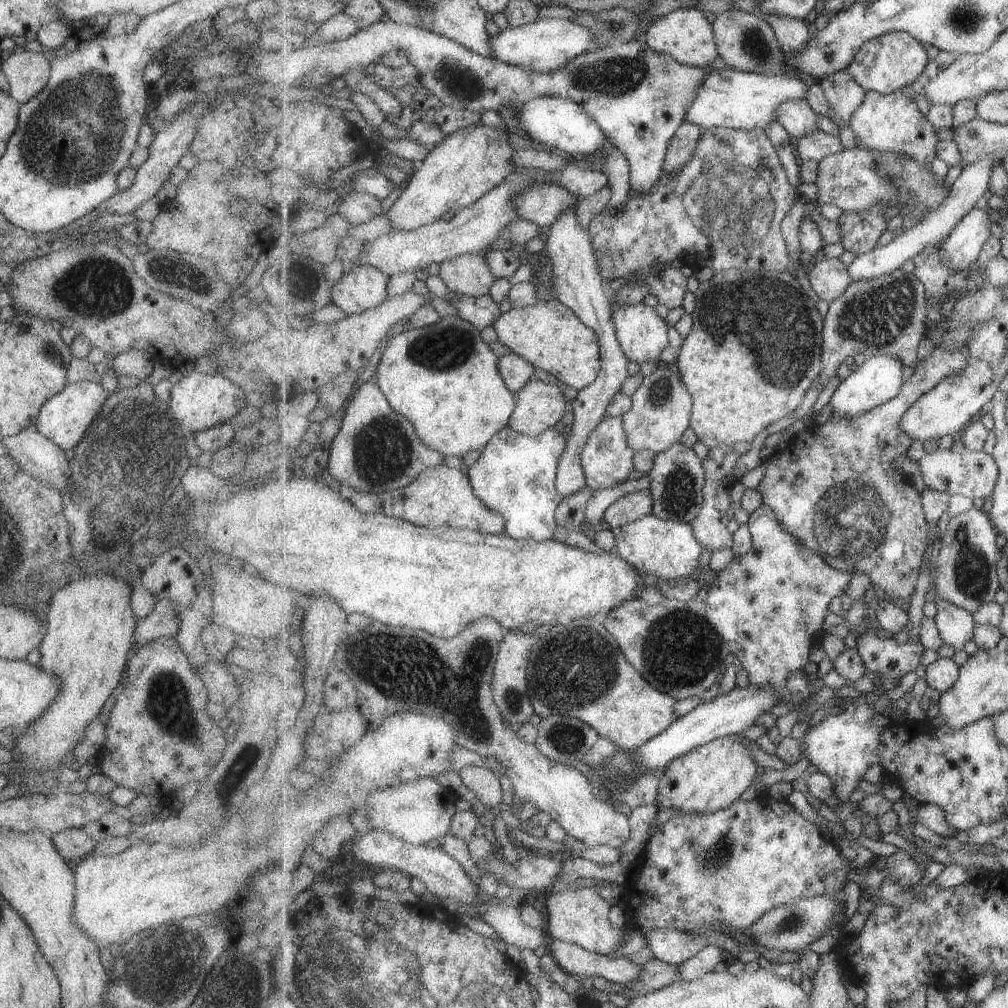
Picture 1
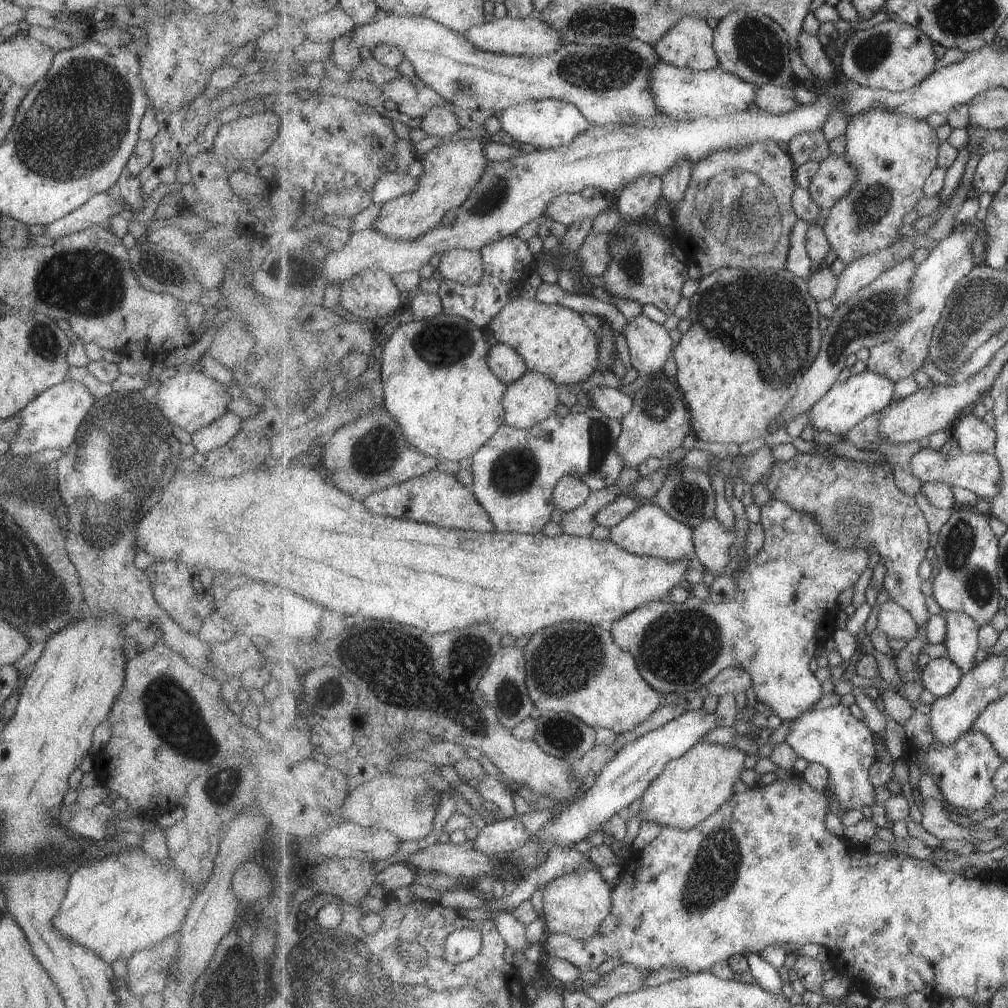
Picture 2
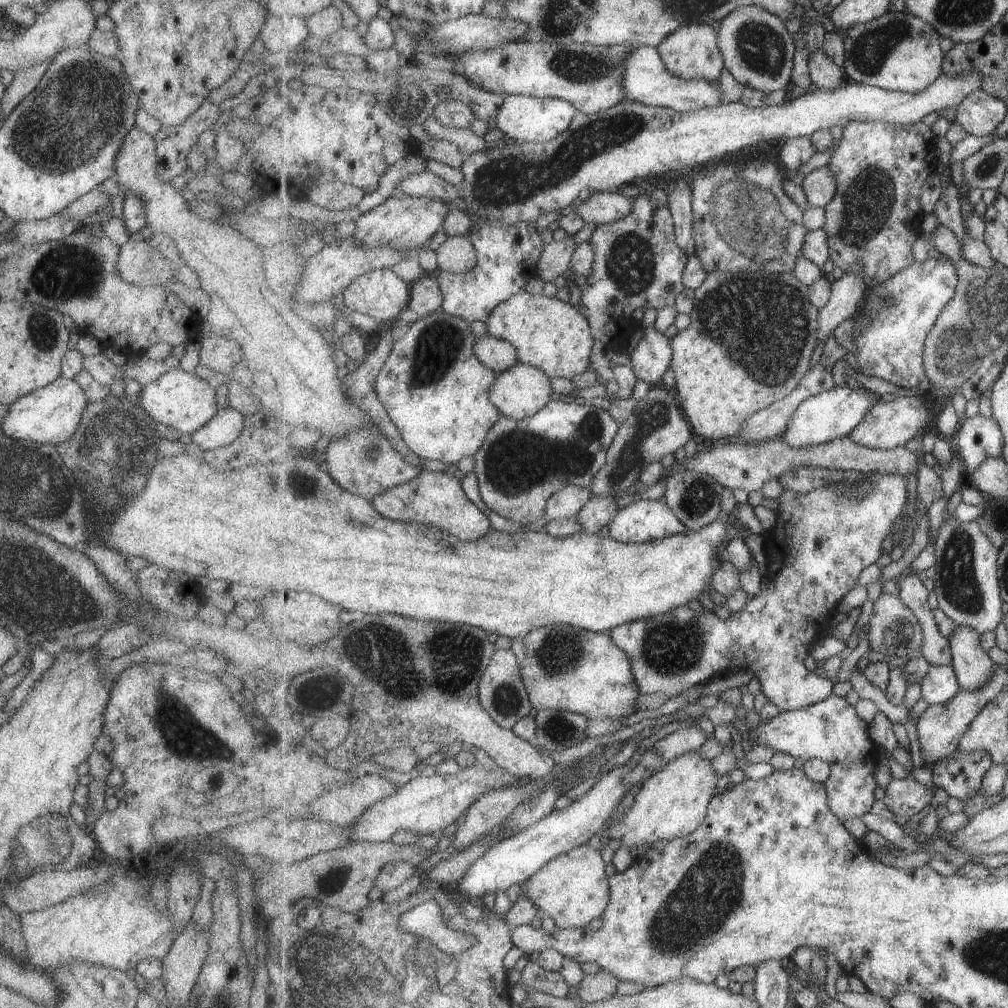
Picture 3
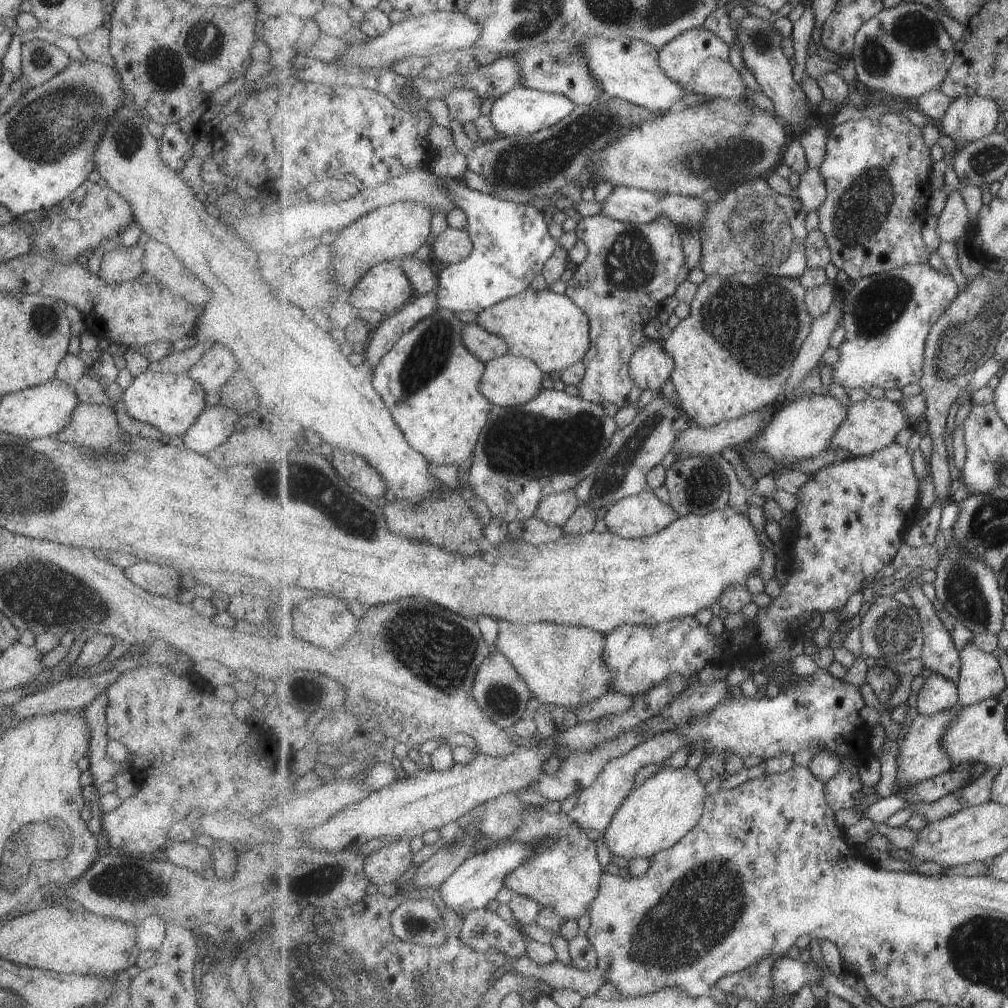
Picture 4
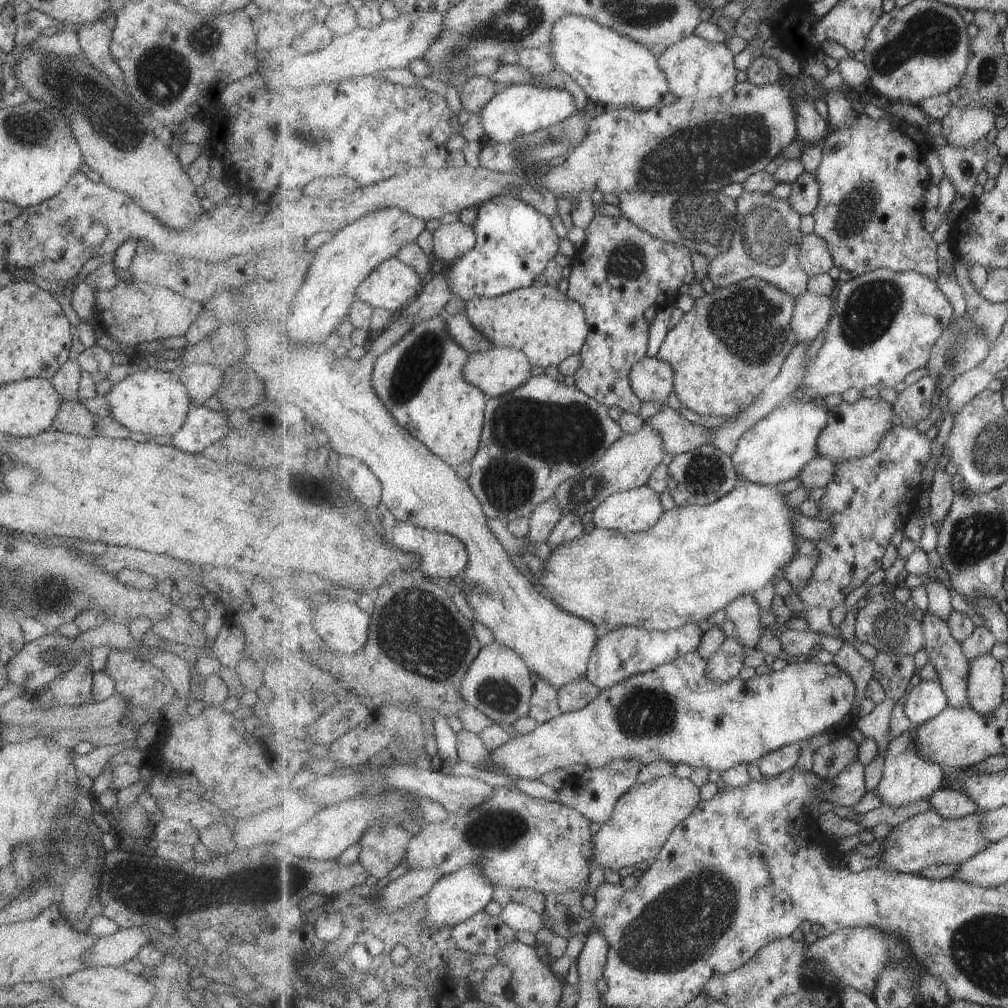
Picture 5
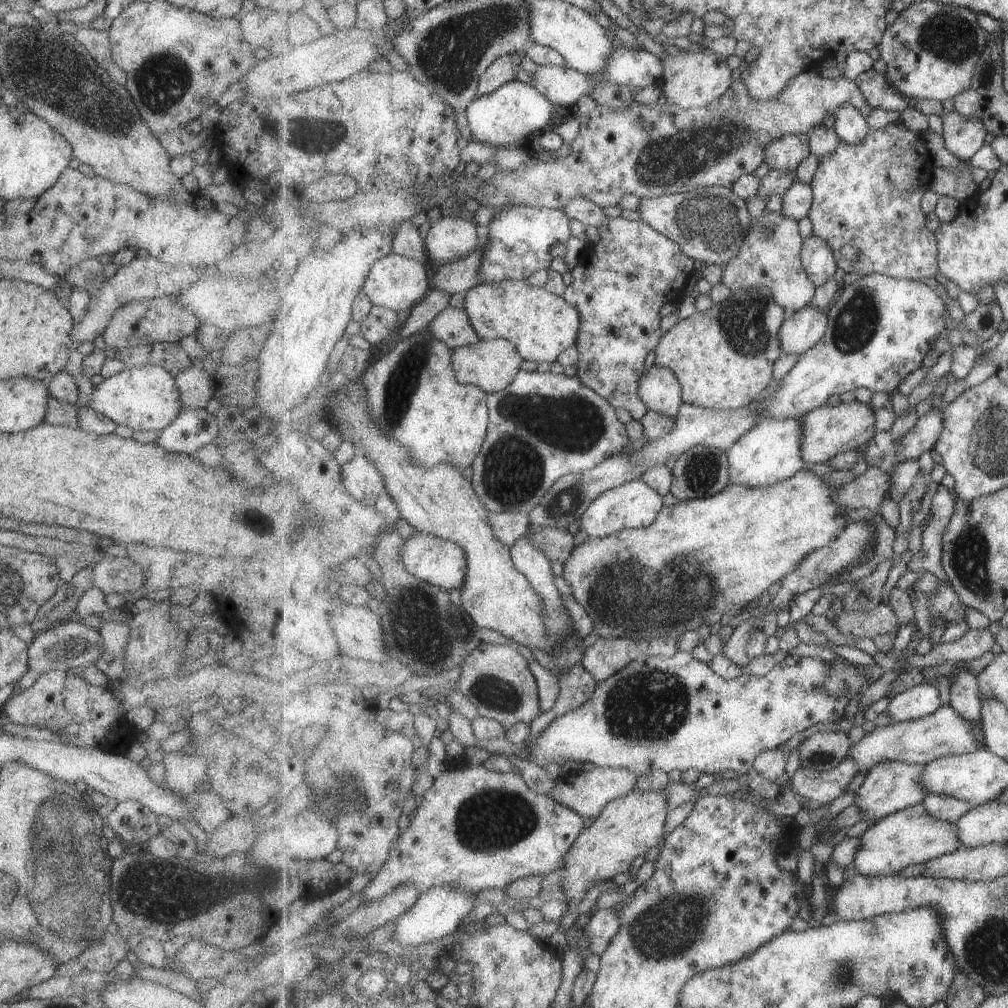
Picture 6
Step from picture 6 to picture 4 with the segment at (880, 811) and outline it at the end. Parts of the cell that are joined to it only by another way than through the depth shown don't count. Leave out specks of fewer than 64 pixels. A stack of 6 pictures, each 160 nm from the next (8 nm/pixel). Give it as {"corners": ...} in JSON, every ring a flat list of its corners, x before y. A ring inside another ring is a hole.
{"corners":[[958,703,953,709,943,710,943,712,933,714,933,716,921,714,921,716,914,717,913,724,905,735,898,754,895,792,902,793,905,786,919,784,919,782,923,782,923,780,929,780,929,778,934,778,935,776,952,770,953,764,951,758,949,758,949,754,943,750,941,738,945,736,947,728,949,728,951,722,953,722,953,716,957,716,957,712,959,712,961,708,962,705]]}

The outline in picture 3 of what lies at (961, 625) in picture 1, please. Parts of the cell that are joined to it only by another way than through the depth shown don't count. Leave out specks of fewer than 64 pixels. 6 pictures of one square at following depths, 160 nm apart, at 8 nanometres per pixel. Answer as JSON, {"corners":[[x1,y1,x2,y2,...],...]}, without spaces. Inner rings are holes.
{"corners":[[959,625,950,640,954,655,953,666,961,690,979,690,995,676,995,663,983,649,982,636,973,628]]}

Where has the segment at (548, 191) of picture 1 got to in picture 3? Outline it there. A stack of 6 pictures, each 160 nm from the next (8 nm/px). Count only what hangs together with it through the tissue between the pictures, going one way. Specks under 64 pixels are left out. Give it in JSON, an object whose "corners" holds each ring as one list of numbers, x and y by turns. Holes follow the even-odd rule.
{"corners":[[592,192,585,201,576,201,575,212,585,224,603,225,627,218,633,212,635,200,621,193]]}

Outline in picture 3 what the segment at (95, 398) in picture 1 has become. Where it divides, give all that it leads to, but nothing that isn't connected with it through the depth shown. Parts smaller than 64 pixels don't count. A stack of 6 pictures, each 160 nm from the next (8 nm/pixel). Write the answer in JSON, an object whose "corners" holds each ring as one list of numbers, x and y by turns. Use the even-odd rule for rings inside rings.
{"corners":[[58,377,51,384,37,388,10,403,7,414,3,416,1,429,4,436,13,439,57,446,75,432,86,404,83,390,73,380]]}

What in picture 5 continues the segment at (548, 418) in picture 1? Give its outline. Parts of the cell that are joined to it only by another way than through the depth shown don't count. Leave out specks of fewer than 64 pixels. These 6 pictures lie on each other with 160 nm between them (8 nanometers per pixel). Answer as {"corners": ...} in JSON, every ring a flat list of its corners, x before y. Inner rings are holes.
{"corners":[[494,345,488,351,470,353,464,375,490,399,523,386,532,377,531,370,533,364,524,350]]}

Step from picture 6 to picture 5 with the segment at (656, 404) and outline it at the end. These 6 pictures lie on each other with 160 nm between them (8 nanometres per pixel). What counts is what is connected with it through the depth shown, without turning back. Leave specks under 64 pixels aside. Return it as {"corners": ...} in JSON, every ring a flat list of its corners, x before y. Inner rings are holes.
{"corners":[[645,356,631,369,630,379,635,394,642,400,659,400,667,408,667,398,674,392,674,366,663,359]]}

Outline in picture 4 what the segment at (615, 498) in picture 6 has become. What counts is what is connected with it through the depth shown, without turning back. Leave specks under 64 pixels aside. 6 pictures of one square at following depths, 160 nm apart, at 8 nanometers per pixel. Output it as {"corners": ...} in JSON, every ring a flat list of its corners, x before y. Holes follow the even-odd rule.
{"corners":[[652,488,632,495,608,508,604,521,607,531,622,538,652,536,671,525,680,516,675,516,670,504,657,498]]}

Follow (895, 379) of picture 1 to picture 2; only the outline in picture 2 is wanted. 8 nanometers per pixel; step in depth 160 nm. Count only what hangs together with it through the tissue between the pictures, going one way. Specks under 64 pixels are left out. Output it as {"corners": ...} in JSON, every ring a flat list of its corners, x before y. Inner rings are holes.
{"corners":[[865,369,857,375,850,376,843,382,837,382,808,413,808,429,818,432,829,432,831,435,842,436,853,430,859,422,877,412,882,412,894,401,895,382,887,376,875,374]]}

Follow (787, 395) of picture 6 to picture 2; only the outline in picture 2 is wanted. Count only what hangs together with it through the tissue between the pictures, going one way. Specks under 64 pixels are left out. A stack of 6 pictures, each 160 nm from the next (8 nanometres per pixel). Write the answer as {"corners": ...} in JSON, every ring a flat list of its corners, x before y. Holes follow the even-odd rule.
{"corners":[[973,222,961,223,948,238,939,242,930,251,930,255,917,266,915,276,911,278,911,290,907,296,911,314,905,320,905,324,899,328,897,336,870,349,869,358,866,360,868,370,881,374,881,376,887,376,889,380,896,383,909,376,913,378,915,370,923,366,925,358,930,356,930,345,934,338,935,326,938,326,951,294,954,294,959,282,975,269,975,256,973,256,971,248,977,238,979,238,979,228]]}

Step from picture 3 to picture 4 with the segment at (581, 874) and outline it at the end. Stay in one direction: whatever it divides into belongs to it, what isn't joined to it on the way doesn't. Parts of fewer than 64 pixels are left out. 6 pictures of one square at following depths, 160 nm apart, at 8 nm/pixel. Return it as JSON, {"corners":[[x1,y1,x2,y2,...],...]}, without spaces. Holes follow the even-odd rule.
{"corners":[[529,805,527,820,517,828,511,838,501,838,493,842,485,834,479,834,474,853,487,852,507,842,527,842,535,848,535,856,519,866,515,872,505,878,505,887,516,895,524,895,537,900,542,907,551,908,565,920,579,920,583,914,589,914,591,904,599,896,603,868,597,858,597,844,589,840,585,830,577,822,571,820,569,813,547,812,543,806]]}

